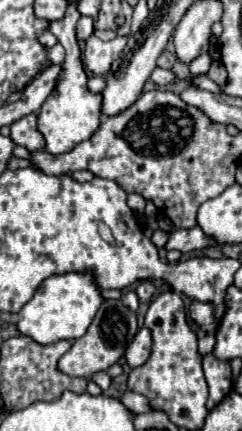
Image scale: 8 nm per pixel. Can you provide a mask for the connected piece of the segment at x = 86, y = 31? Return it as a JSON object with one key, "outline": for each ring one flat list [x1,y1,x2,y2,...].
{"outline":[[80,17,78,21,78,39,84,41,94,33,94,19,92,17]]}

